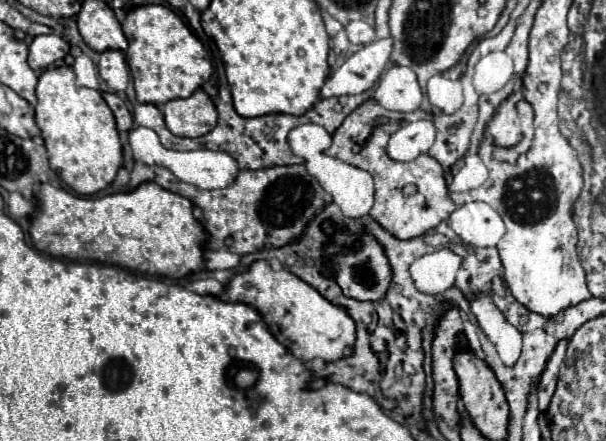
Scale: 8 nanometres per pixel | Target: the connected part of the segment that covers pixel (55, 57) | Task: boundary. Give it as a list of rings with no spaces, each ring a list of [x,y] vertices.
[[[39,35],[29,45],[29,65],[33,69],[47,69],[69,53],[69,43],[57,35]]]

